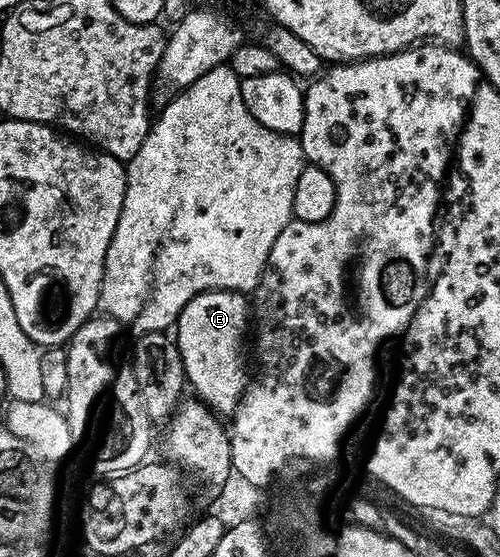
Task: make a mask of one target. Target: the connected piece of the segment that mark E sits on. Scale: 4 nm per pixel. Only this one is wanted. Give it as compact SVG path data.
M212 290L211 292L201 292L196 294L196 298L192 298L192 302L188 302L188 306L184 306L184 310L180 310L178 322L176 325L176 339L178 341L178 349L180 350L180 358L184 362L184 370L186 378L191 389L195 388L197 395L201 397L205 403L209 404L214 409L215 413L233 414L238 409L238 403L242 400L242 393L245 392L248 383L248 372L246 376L246 360L242 357L242 347L247 347L248 344L248 300L243 293L229 292L228 290Z

